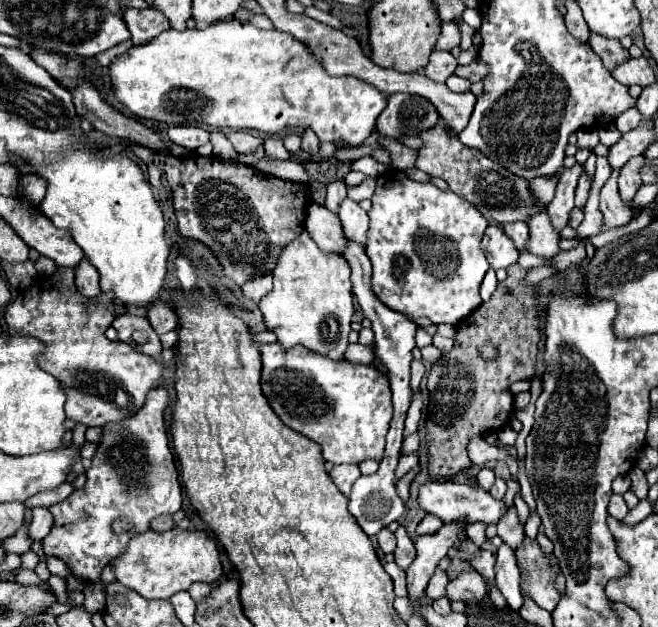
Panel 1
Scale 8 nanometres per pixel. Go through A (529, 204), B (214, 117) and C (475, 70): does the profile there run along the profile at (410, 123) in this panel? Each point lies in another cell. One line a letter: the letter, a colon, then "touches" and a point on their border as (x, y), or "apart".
A: touches (430, 128)
B: touches (380, 113)
C: apart

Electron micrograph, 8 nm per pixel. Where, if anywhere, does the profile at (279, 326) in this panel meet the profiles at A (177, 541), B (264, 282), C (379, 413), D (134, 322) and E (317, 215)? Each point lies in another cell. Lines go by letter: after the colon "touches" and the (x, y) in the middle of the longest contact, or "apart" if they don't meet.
A: apart
B: touches (271, 287)
C: touches (309, 349)
D: apart
E: touches (318, 245)

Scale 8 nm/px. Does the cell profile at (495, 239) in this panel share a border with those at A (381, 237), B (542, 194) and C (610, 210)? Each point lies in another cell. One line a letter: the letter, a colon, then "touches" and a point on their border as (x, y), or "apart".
A: touches (481, 246)
B: apart
C: apart

